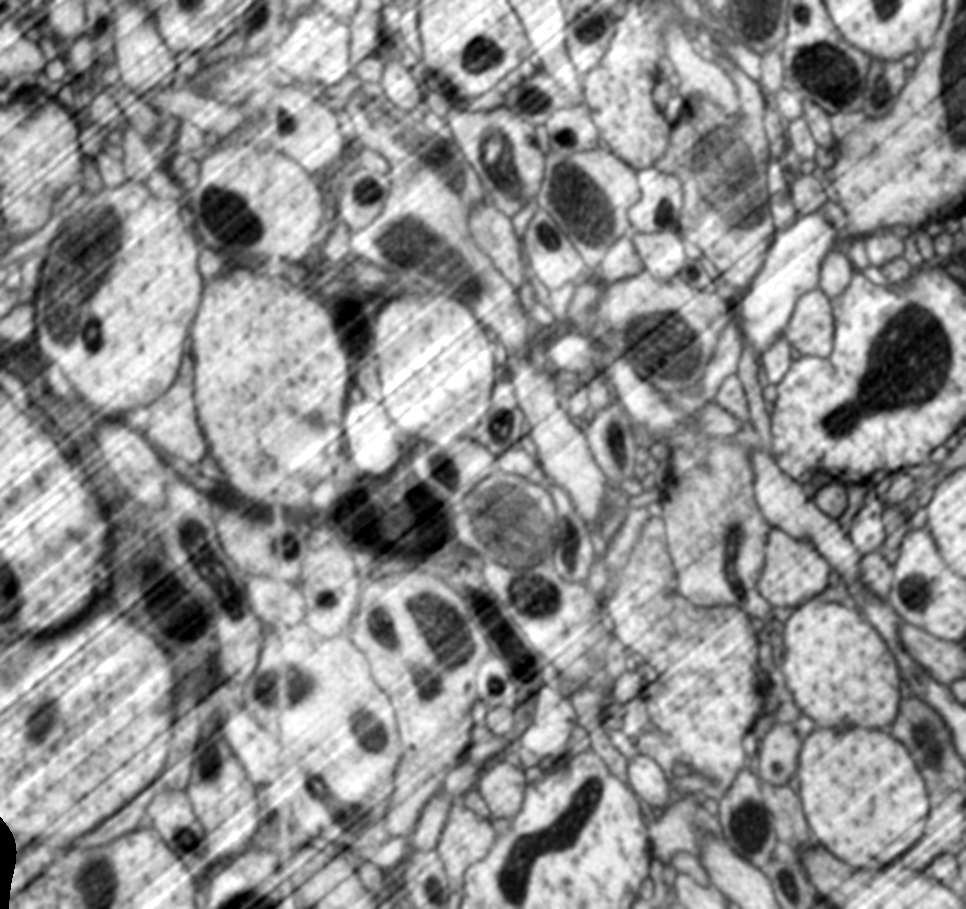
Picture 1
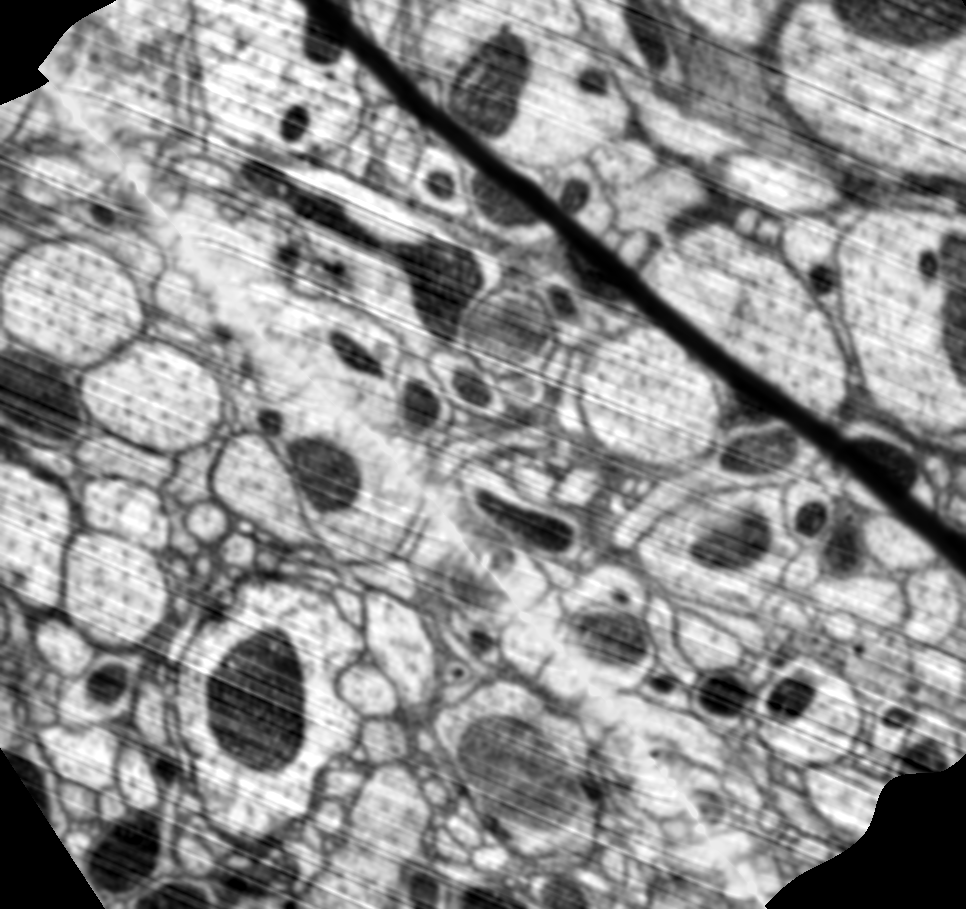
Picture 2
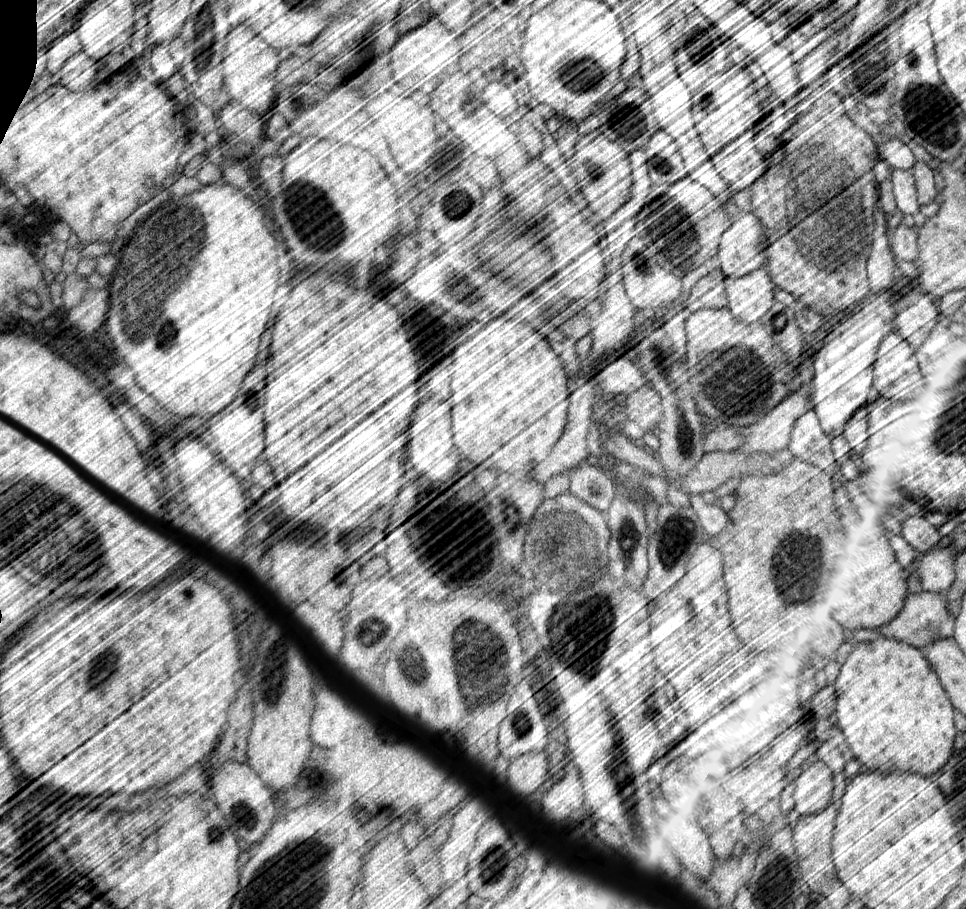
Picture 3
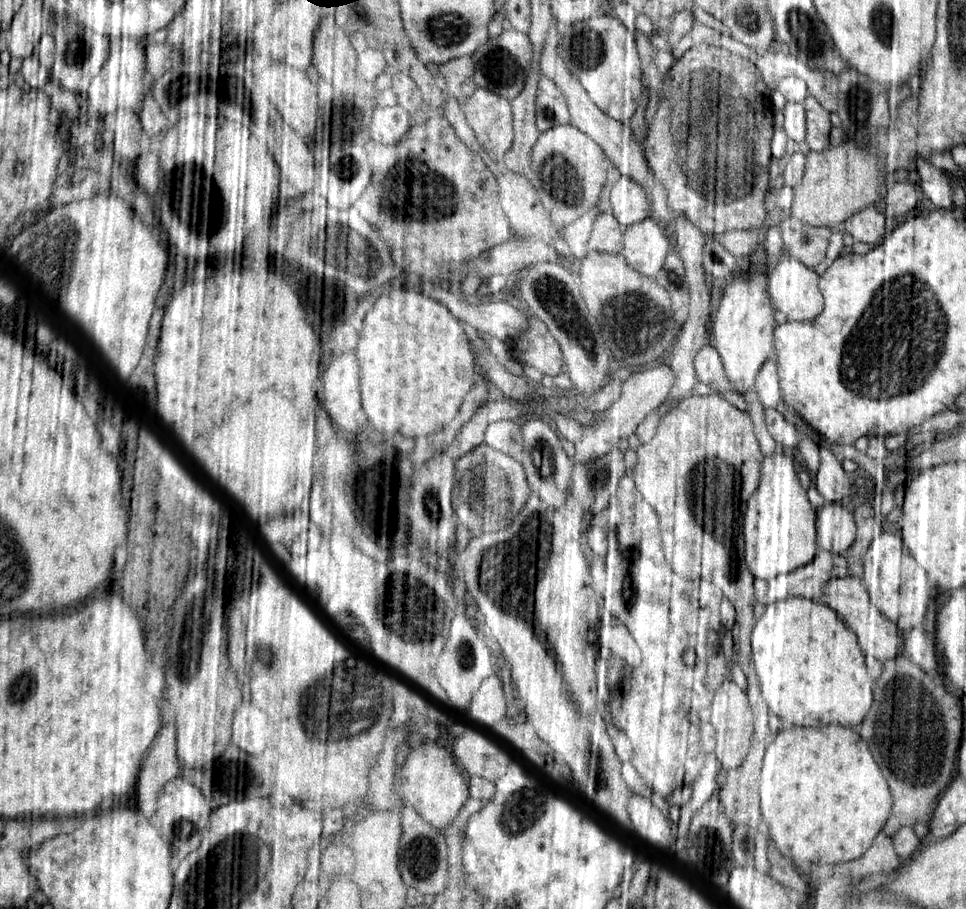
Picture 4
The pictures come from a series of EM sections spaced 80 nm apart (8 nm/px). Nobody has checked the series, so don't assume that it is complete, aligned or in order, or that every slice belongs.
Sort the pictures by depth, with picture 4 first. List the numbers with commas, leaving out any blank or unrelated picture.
4, 2, 3, 1

